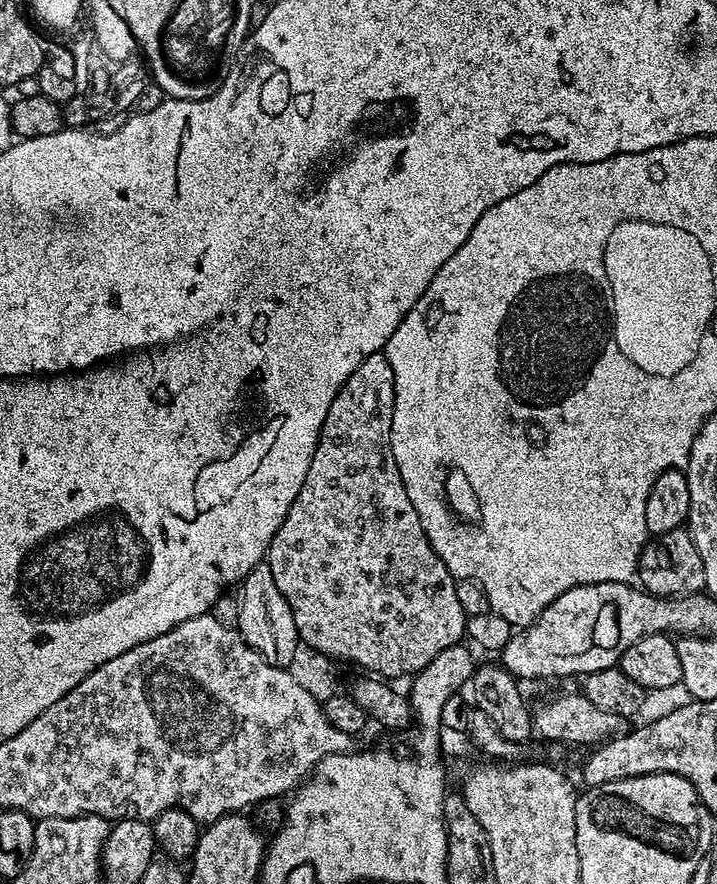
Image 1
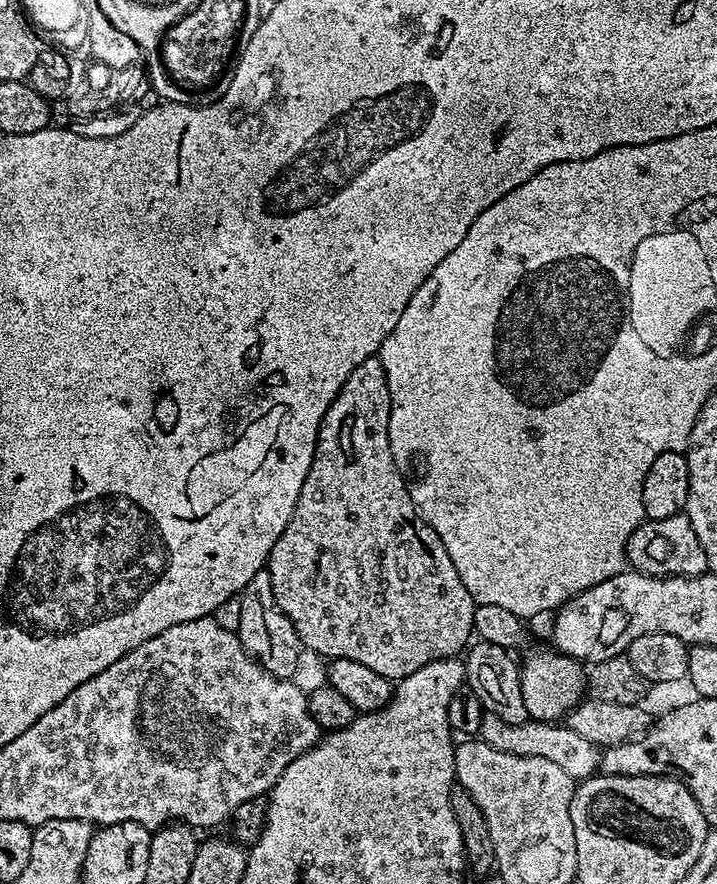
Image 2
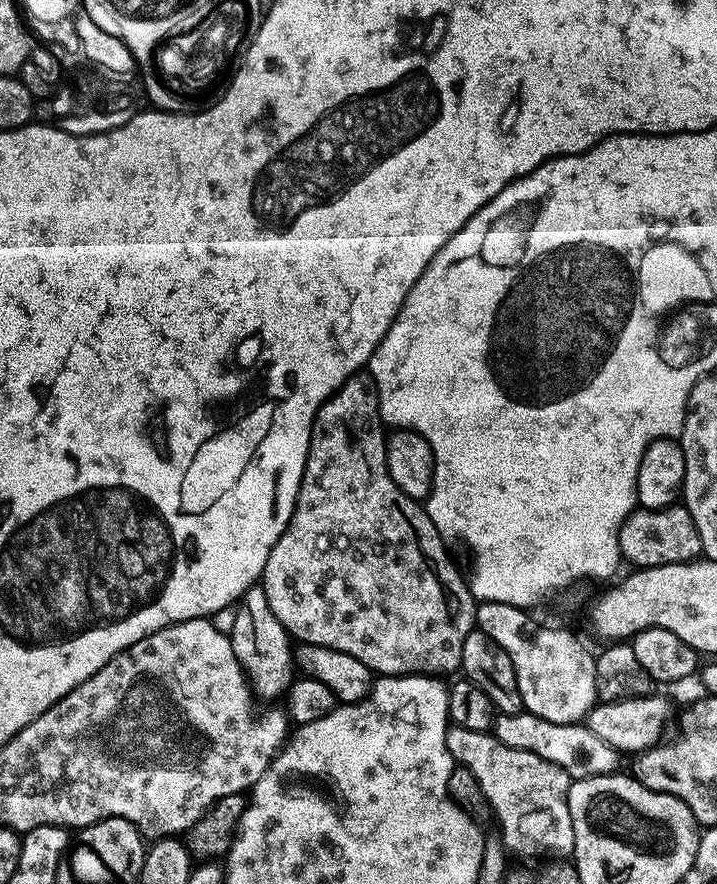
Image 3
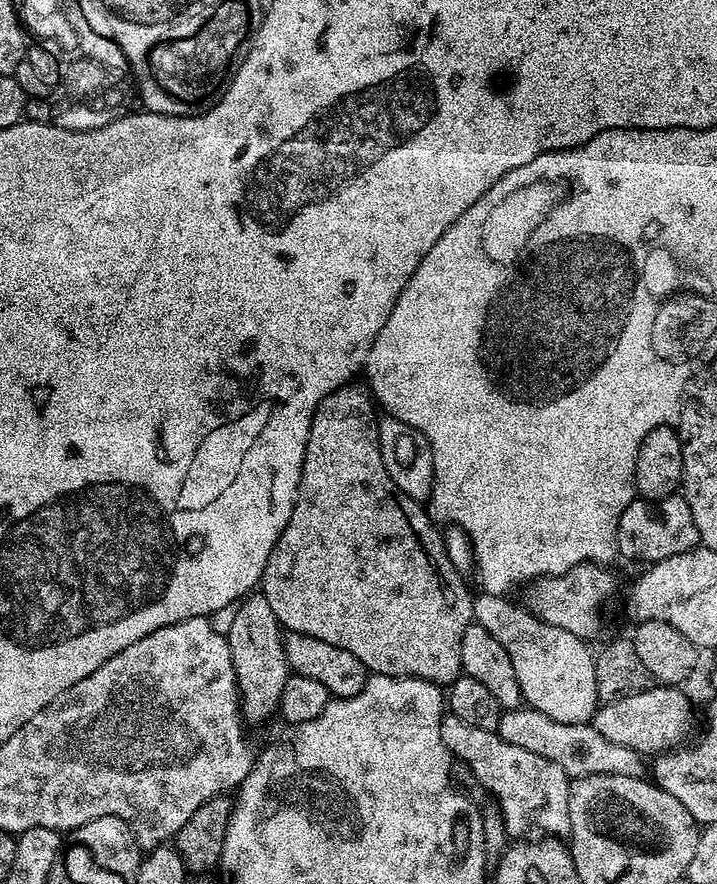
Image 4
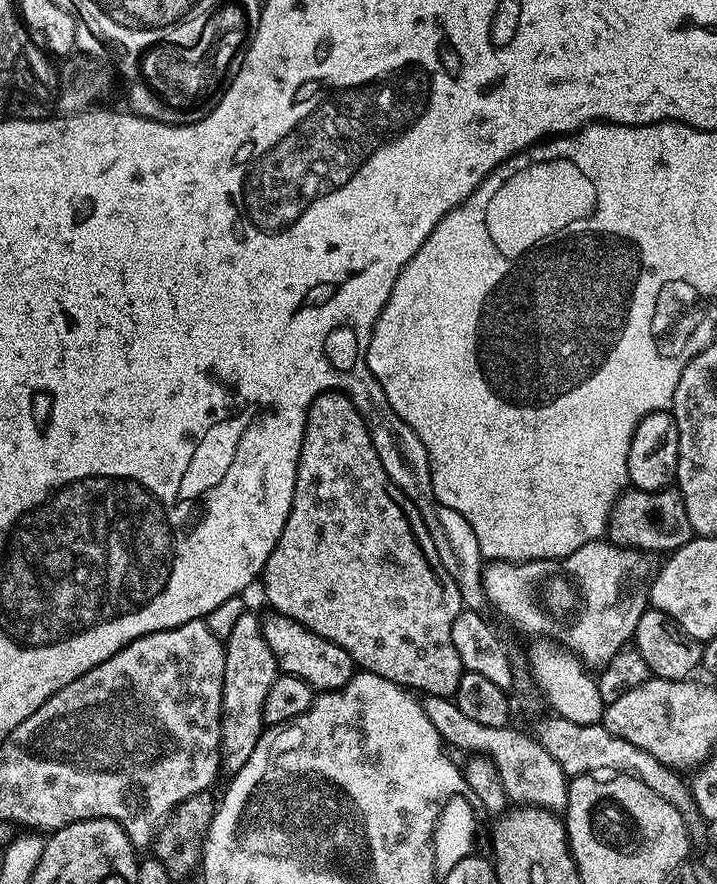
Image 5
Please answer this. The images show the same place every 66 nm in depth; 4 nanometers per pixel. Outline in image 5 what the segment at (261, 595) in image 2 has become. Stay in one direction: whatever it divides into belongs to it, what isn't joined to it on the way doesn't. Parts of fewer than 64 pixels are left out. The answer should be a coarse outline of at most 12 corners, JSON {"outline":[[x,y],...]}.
{"outline":[[238,618],[223,646],[220,763],[246,766],[278,669],[264,621]]}

